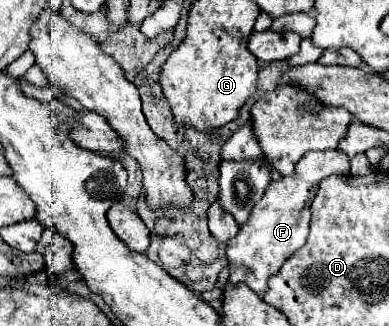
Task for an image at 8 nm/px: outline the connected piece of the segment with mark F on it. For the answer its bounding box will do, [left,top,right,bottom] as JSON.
[228,149,350,293]

